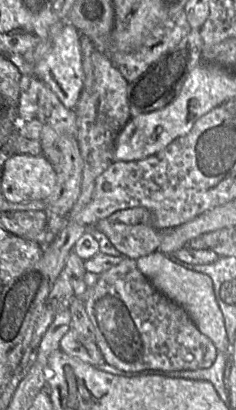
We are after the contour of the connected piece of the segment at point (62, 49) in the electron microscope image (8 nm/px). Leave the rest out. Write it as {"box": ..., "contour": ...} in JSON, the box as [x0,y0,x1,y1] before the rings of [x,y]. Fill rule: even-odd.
{"box":[32,22,84,109],"contour":[[[65,22],[59,34],[54,37],[50,51],[34,65],[32,73],[54,92],[67,109],[76,107],[83,89],[84,71],[80,37],[79,30]]]}

